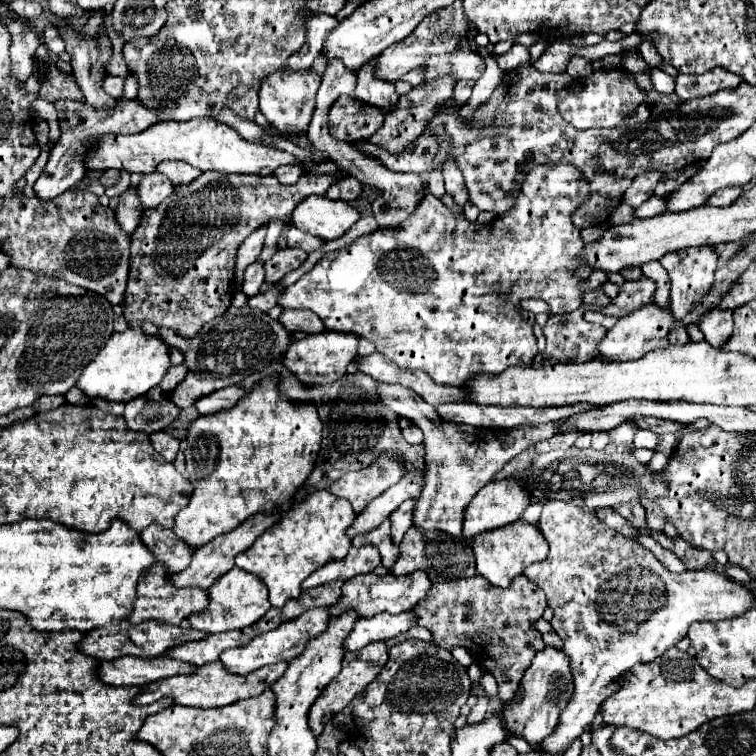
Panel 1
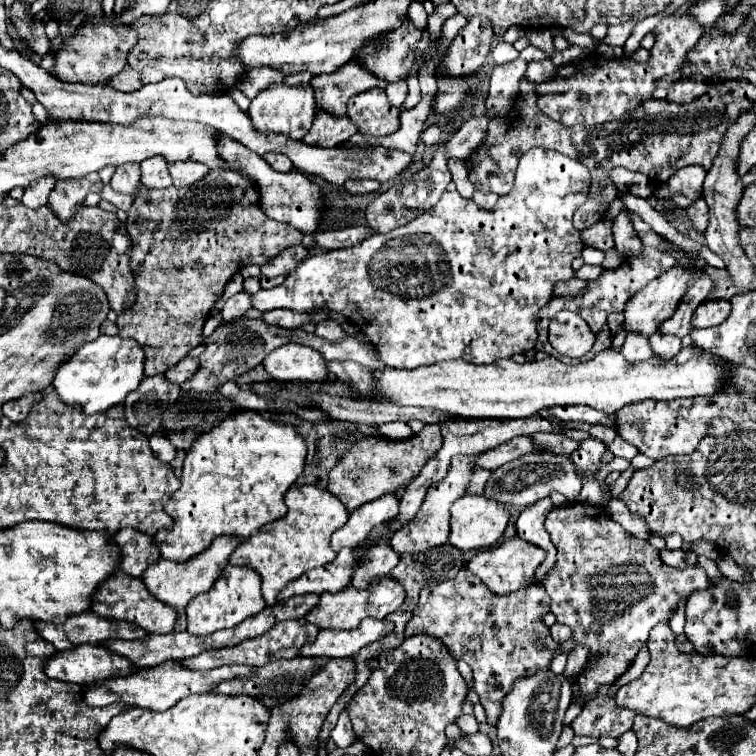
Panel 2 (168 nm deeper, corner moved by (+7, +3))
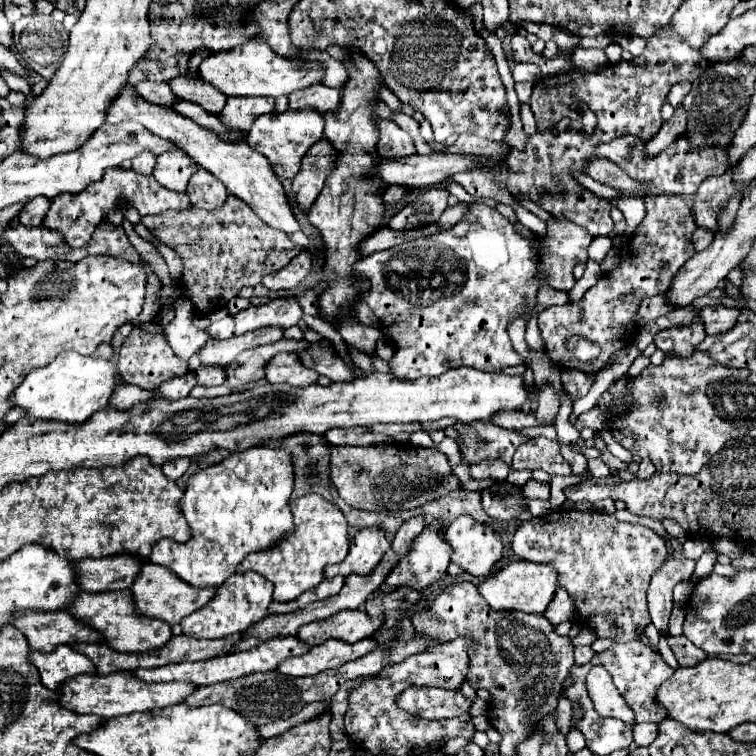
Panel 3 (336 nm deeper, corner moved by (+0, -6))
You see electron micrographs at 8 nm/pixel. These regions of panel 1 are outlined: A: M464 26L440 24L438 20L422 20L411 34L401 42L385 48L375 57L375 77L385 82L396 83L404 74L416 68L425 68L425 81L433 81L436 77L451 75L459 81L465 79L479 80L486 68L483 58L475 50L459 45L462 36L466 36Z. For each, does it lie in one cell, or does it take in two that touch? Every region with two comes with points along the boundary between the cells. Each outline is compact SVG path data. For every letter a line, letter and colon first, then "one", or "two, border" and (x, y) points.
A: one

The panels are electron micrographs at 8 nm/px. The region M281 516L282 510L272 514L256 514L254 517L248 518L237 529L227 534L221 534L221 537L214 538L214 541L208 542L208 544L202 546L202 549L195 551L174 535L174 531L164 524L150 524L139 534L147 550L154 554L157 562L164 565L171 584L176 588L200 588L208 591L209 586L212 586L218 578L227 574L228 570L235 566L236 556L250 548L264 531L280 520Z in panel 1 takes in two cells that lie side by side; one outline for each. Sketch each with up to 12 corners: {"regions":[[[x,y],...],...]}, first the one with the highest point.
{"regions":[[[256,514],[194,551],[189,566],[169,575],[176,588],[208,591],[280,520]],[[164,524],[139,534],[167,574],[184,570],[194,549]]]}

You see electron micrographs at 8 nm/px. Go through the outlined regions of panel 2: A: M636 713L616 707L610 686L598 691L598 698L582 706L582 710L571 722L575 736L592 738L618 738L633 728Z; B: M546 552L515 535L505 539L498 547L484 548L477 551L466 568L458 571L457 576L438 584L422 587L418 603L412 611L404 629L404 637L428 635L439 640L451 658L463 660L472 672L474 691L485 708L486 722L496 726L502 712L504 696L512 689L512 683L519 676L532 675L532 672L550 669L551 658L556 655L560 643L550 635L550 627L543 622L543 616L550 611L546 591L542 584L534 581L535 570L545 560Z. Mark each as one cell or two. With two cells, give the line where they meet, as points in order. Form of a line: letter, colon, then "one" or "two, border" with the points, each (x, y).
A: one
B: two, border (466, 567), (496, 594), (506, 594), (533, 581)

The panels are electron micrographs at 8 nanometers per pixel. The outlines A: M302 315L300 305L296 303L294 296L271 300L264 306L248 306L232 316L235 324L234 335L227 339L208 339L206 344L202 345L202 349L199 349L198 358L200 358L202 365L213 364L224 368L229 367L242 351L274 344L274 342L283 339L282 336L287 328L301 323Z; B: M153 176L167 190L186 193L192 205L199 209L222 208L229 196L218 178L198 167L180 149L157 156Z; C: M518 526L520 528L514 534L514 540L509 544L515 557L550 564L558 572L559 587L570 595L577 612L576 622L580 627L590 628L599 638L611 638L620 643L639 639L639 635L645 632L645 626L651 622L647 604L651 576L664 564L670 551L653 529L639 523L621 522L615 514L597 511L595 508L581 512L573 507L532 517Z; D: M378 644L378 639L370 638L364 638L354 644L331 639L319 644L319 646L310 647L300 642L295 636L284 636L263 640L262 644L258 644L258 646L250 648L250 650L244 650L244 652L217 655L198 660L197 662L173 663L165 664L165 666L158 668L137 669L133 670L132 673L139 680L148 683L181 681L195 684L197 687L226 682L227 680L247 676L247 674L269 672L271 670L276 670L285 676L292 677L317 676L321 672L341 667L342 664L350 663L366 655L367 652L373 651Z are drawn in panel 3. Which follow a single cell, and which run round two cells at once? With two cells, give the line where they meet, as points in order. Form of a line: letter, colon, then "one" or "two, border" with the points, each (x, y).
A: two, border (284, 330), (277, 326), (265, 326), (234, 335)
B: two, border (199, 167), (189, 178), (184, 190), (185, 192)
C: one
D: two, border (310, 647), (302, 655), (286, 657), (276, 669)

